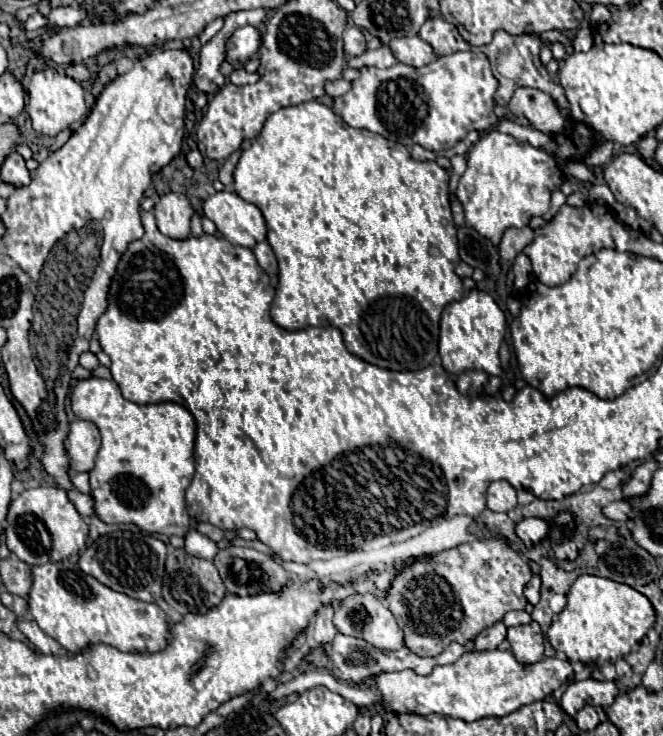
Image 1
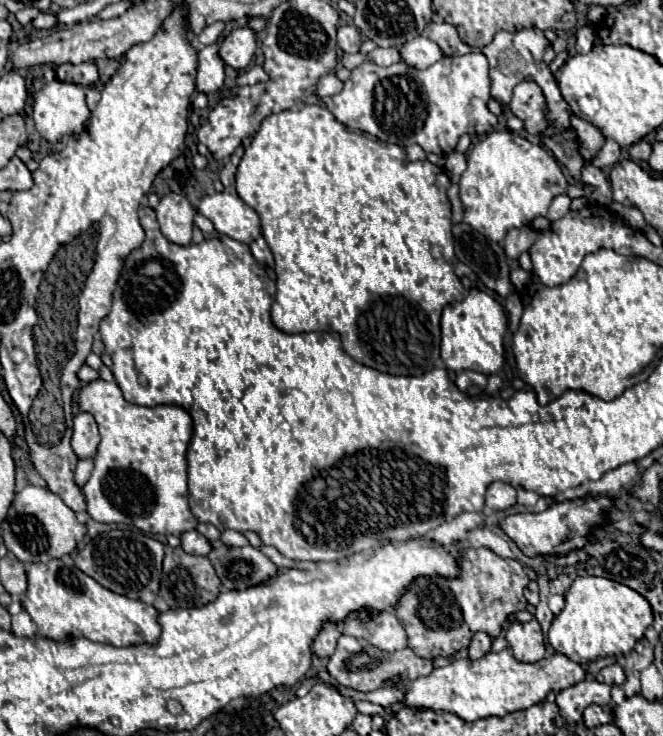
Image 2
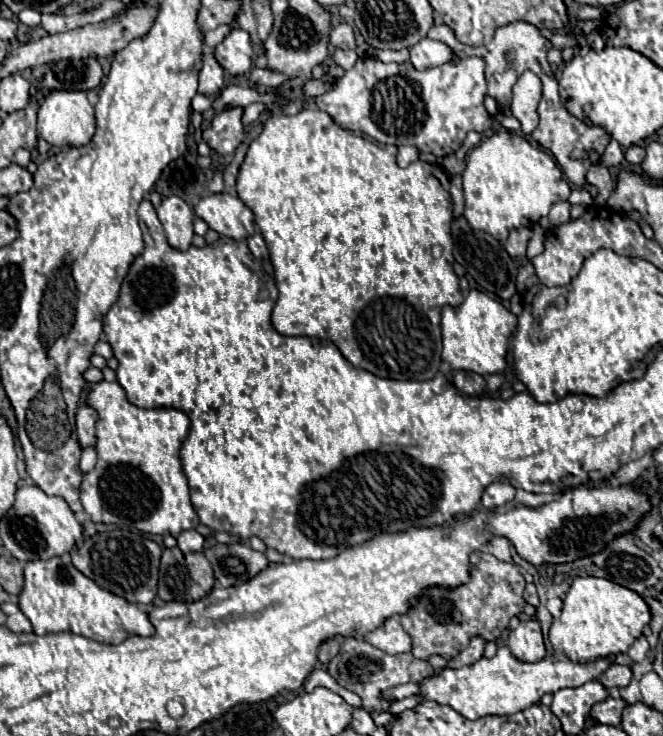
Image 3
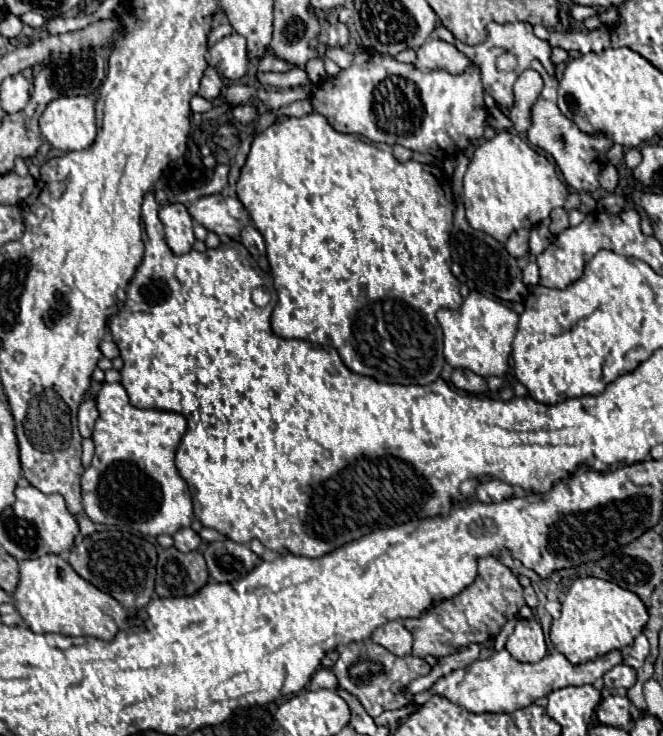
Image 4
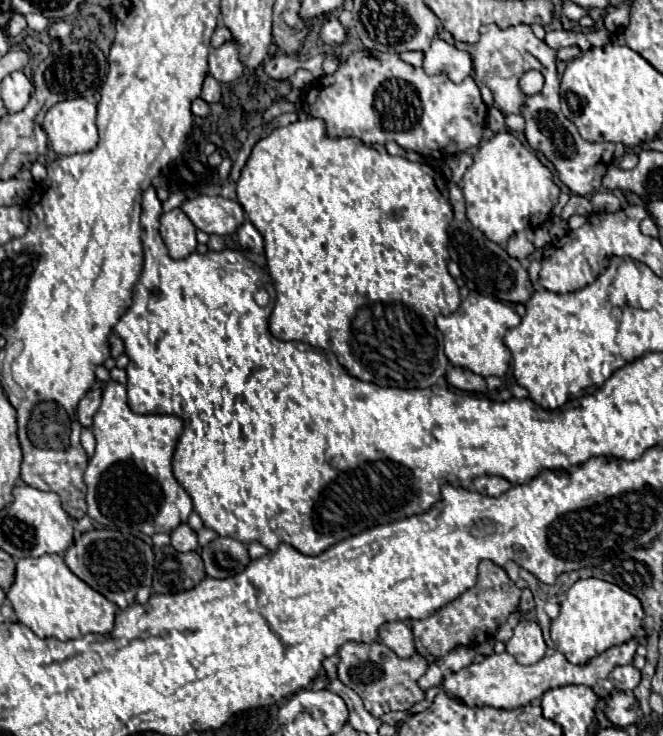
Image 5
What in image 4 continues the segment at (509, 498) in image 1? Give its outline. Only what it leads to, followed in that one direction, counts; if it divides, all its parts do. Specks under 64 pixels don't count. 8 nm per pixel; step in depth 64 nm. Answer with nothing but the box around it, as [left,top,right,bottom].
[476,480,514,504]

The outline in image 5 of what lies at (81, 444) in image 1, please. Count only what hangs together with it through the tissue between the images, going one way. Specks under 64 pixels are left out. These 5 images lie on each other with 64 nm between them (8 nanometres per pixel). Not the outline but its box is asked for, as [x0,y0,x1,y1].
[78,390,102,428]

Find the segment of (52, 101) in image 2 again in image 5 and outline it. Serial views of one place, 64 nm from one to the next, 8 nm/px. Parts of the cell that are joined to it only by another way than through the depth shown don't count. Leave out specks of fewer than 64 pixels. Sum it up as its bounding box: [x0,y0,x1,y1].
[42,98,96,154]

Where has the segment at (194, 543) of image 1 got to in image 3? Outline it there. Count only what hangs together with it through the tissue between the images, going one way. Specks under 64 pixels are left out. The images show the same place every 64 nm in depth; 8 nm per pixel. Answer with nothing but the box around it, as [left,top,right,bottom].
[178,530,206,552]

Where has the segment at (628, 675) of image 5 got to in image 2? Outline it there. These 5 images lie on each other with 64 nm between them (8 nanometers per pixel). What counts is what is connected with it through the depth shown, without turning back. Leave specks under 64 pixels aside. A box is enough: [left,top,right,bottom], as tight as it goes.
[596,664,626,684]

